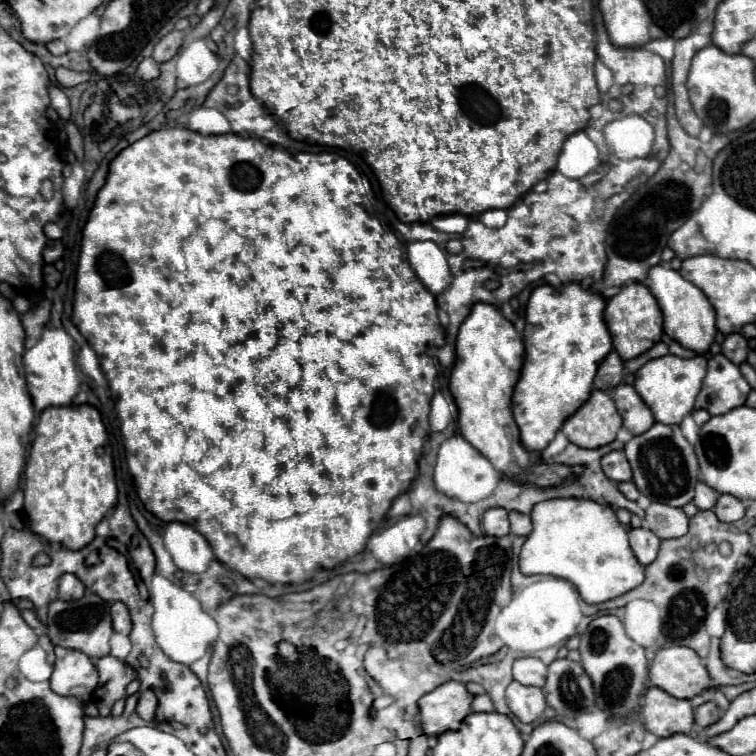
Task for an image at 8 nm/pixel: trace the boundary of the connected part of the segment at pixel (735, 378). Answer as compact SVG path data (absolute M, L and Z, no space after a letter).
M716 354L708 358L708 372L702 390L696 398L696 410L706 410L712 416L726 414L746 402L752 388L740 374L738 366L726 360L726 356Z

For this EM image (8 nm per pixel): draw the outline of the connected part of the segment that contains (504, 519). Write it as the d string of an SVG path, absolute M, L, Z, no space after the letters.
M490 508L482 518L482 528L488 536L506 536L510 532L508 512L504 508Z

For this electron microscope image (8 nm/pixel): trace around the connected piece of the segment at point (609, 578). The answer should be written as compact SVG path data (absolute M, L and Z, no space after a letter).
M552 498L534 504L532 532L520 550L520 572L548 574L570 580L586 604L600 604L622 596L644 580L644 566L638 564L630 544L628 528L616 518L610 504L586 498Z

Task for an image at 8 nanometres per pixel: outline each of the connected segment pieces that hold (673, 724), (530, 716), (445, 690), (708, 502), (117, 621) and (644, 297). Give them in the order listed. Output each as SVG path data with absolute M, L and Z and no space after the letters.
M650 686L644 696L644 708L640 716L644 728L658 738L688 734L694 724L694 708L688 700L678 700L654 686Z
M512 682L506 688L506 702L508 702L508 708L526 724L542 718L546 708L544 692L540 688L524 686L520 682Z
M450 680L450 682L444 682L440 684L438 688L434 688L432 692L424 694L420 700L418 700L418 708L420 708L420 720L422 720L422 730L426 736L438 736L446 730L458 730L462 720L472 712L470 704L472 704L474 696L466 690L464 684L456 682L456 680Z
M698 482L698 484L696 484L694 504L696 504L696 508L700 508L700 510L712 510L714 504L716 504L716 500L718 500L718 496L720 496L720 494L718 494L714 488L706 486L704 482Z
M112 602L110 606L110 614L112 614L112 626L116 632L120 634L128 634L132 630L132 620L130 620L130 612L126 608L124 602Z
M632 282L620 288L618 294L608 298L604 320L612 336L614 350L620 354L622 360L636 358L650 350L662 336L662 312L656 302L656 298L650 294L650 290L642 282Z

